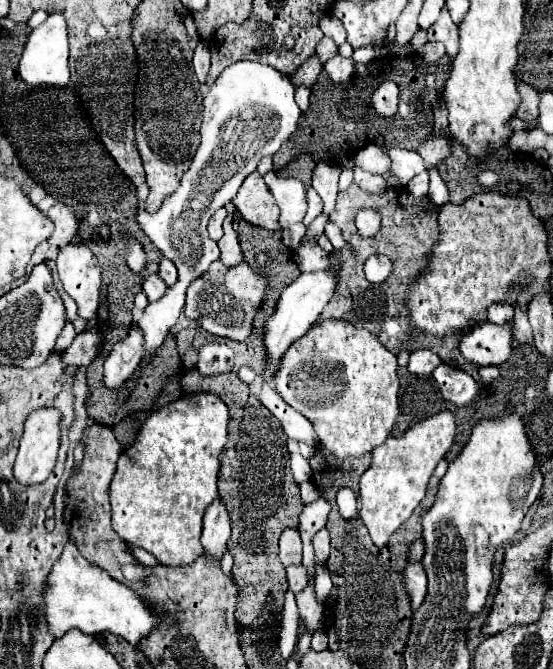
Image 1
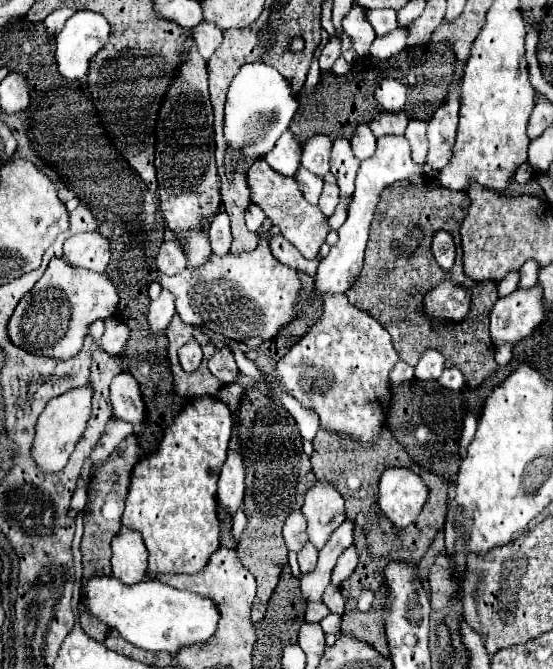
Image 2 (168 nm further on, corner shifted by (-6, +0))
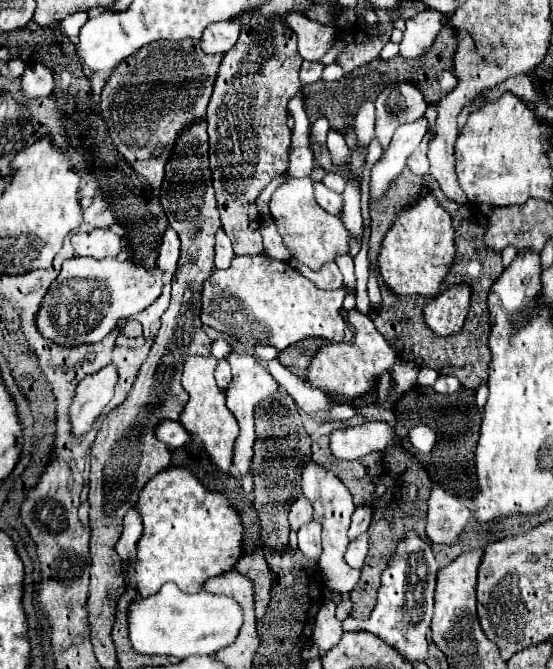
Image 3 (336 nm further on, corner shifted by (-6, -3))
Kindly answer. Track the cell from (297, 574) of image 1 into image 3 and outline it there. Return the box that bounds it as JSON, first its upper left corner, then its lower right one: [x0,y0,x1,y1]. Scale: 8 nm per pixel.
[299,519,321,561]

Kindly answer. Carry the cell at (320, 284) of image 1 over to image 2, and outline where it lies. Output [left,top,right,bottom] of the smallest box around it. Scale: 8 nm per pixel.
[315,136,423,296]

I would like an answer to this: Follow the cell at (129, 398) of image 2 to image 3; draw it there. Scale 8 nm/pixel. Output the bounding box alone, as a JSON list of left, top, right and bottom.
[155,419,191,449]

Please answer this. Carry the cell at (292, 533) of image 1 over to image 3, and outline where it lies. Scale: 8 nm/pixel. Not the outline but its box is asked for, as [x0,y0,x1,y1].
[289,493,313,529]

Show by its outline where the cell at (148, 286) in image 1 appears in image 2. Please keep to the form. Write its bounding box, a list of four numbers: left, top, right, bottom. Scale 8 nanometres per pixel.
[159,226,301,348]

